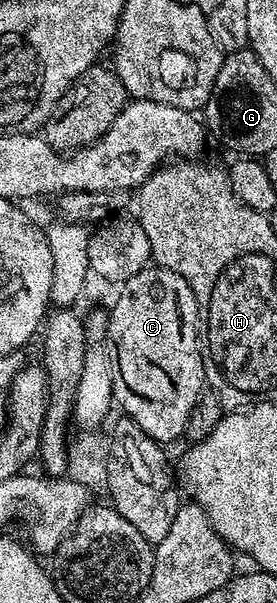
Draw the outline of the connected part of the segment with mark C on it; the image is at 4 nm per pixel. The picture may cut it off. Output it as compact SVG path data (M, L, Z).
M148 266L122 285L123 293L109 308L106 339L113 349L115 375L113 396L124 408L126 419L137 422L149 438L170 445L170 440L184 435L190 415L205 391L207 370L205 352L201 347L201 309L189 282L180 272L165 266Z

